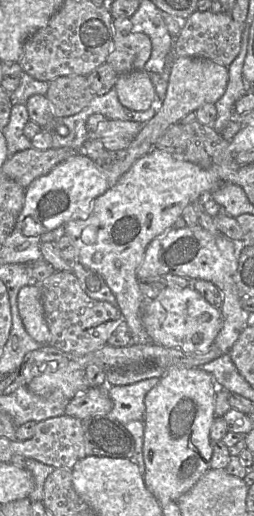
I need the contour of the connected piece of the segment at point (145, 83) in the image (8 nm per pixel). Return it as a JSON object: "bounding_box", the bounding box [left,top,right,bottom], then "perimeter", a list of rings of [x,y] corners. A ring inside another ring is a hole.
{"bounding_box":[114,70,158,110],"perimeter":[[[144,70],[119,75],[114,87],[120,103],[130,110],[148,110],[158,98],[155,87]]]}

